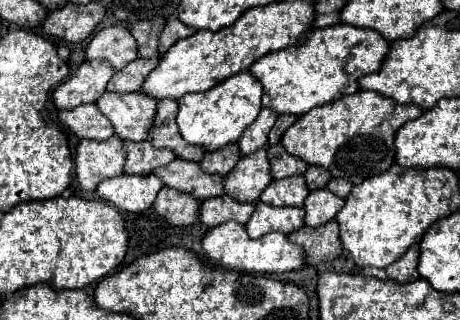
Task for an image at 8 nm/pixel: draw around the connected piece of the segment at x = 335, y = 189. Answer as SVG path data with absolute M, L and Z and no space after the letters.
M332 179L332 181L328 183L328 189L330 189L334 195L338 195L338 197L348 197L350 191L352 191L352 183L346 181L346 179Z

